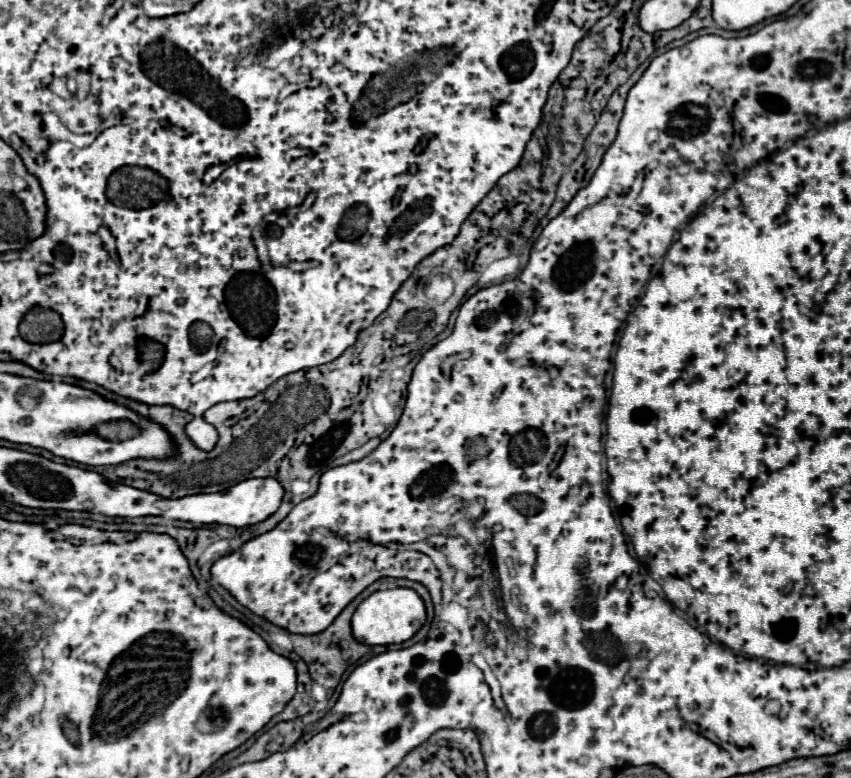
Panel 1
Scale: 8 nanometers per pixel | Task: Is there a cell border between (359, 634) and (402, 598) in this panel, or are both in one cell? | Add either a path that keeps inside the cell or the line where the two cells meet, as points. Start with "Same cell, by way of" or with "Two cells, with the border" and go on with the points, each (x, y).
Same cell, by way of (372, 621)

